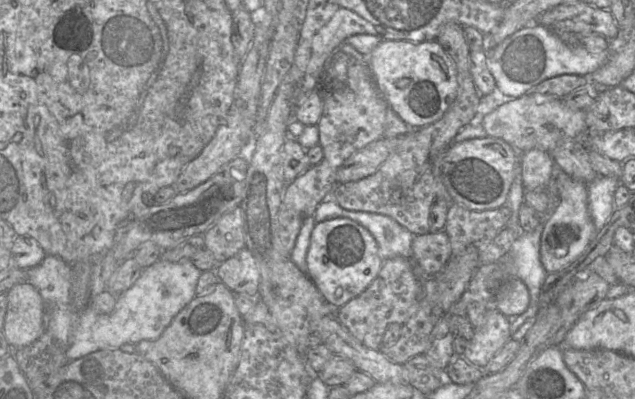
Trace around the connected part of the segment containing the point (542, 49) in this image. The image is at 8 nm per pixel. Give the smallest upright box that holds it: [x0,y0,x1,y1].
[486,22,599,98]

